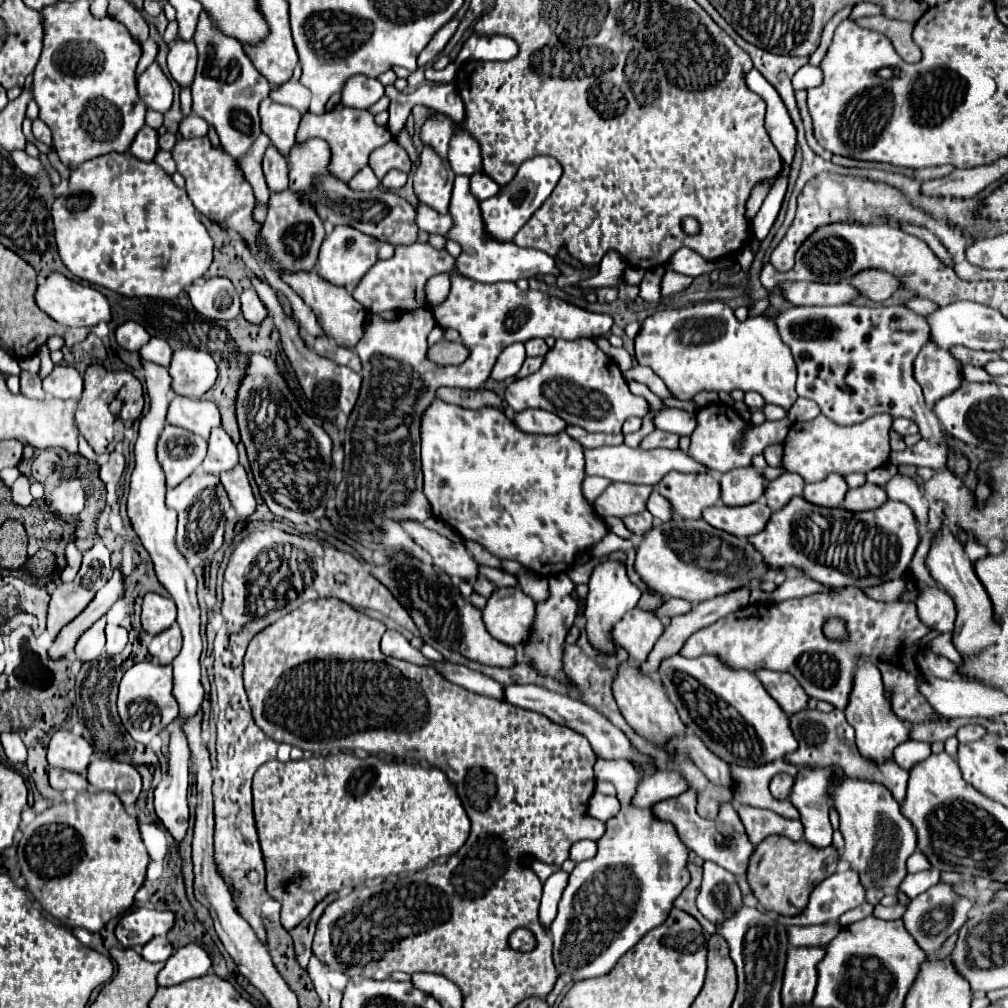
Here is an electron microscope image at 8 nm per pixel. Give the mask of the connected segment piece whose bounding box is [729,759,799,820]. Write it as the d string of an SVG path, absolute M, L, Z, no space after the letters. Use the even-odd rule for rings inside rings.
M784 759L773 760L773 764L761 764L761 766L731 764L729 768L733 772L733 800L735 802L767 808L789 820L799 818L799 812L789 800L777 800L769 792L769 782L775 774L787 772L795 776L797 768L787 764Z

